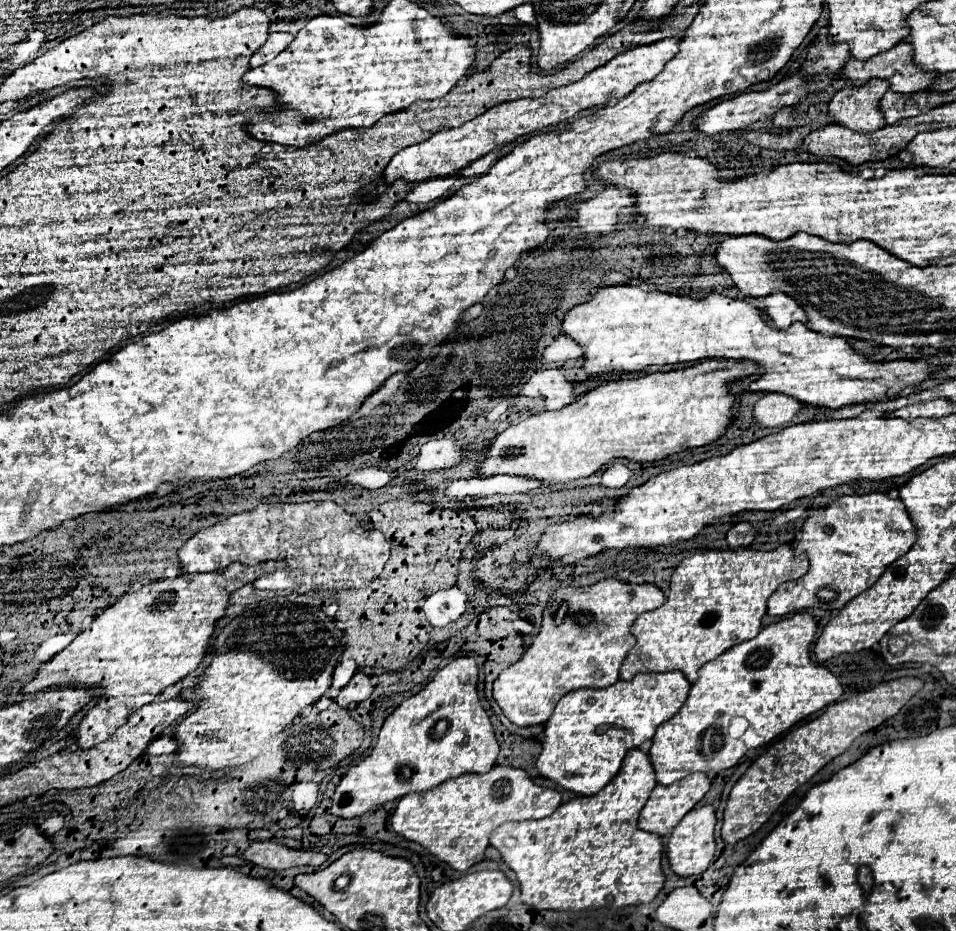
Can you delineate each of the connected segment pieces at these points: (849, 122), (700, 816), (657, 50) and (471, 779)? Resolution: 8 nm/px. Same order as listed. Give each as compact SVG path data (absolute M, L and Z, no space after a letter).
M874 78L862 86L844 86L830 102L830 116L854 130L874 132L886 124L880 100L888 91L888 82Z
M708 804L690 810L686 818L680 820L680 824L672 830L668 838L668 860L674 874L694 876L694 874L702 874L708 868L708 864L714 858L714 846L716 846L714 826L716 826L716 812L714 812L714 806L708 806Z
M666 38L666 40L654 42L652 46L638 46L636 50L626 50L624 54L620 54L620 58L612 58L608 64L586 74L582 80L568 86L554 88L540 98L532 98L532 100L524 98L524 100L492 106L490 110L480 114L476 120L470 120L460 128L440 130L430 140L400 150L400 154L396 154L386 166L382 178L386 184L392 184L396 180L424 182L430 178L444 178L454 174L456 170L462 170L470 162L486 156L488 152L496 150L502 144L514 142L516 138L522 138L530 132L538 132L542 128L562 124L582 110L608 106L610 102L616 102L628 96L640 82L650 82L652 78L656 78L662 72L664 64L672 60L672 56L678 52L678 46L680 46L680 38Z
M494 766L486 774L462 774L446 780L428 792L410 792L400 798L392 828L406 840L418 842L438 860L464 872L474 866L484 850L492 830L508 820L540 820L550 816L560 804L560 792L536 786L520 768Z

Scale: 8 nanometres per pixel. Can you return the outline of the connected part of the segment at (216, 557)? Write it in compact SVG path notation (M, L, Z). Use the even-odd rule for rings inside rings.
M302 502L302 504L260 504L256 510L240 512L224 522L194 534L178 552L182 572L212 572L226 568L232 562L254 566L266 560L286 560L288 568L264 574L254 582L260 590L290 590L304 594L308 590L338 590L338 588L364 588L368 586L386 566L390 558L390 546L384 534L378 530L366 530L358 520L344 512L334 502Z

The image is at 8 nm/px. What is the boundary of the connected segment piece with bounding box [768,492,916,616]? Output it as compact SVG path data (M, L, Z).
M876 492L864 496L840 496L828 508L810 510L810 516L802 528L802 538L798 542L810 560L810 570L802 578L778 586L778 590L768 598L768 614L786 616L808 608L840 610L854 596L872 588L876 580L882 576L882 572L912 548L914 540L916 540L916 528L900 498L892 500L886 494L876 494Z

